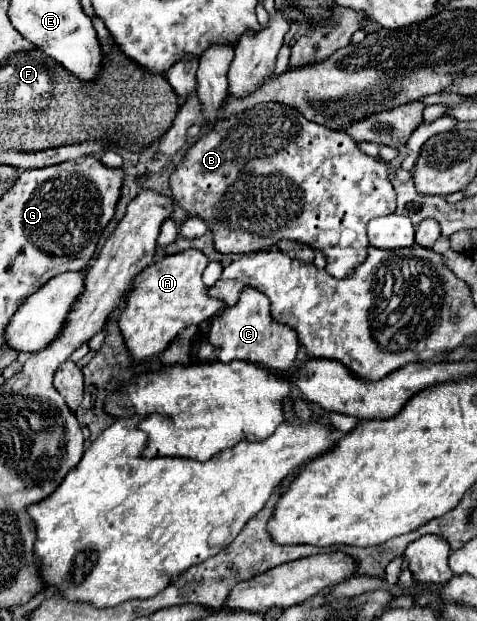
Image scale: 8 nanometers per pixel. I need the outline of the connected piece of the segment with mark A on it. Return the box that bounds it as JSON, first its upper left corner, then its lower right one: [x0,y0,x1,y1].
[118,250,224,362]

